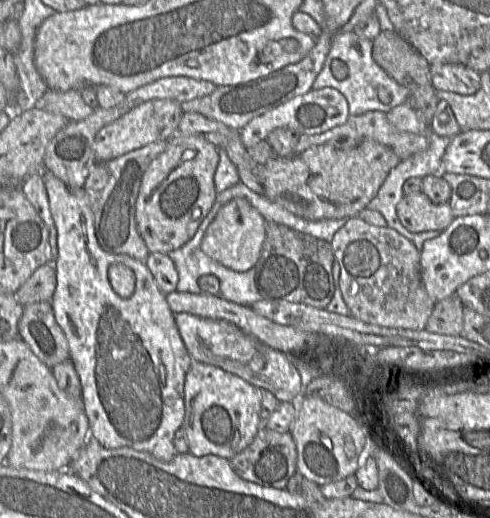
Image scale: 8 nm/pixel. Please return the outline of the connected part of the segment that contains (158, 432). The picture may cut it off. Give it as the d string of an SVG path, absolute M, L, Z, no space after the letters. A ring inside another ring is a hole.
M43 168L41 172L57 229L58 250L54 264L57 285L50 303L55 319L67 338L70 359L80 378L90 436L106 448L129 447L168 462L177 454L173 439L176 431L183 427L184 385L194 362L178 330L175 314L145 261L126 254L111 254L100 247L95 235L94 215L83 189L70 190L51 172ZM113 264L124 264L135 273L135 290L128 298L121 298L110 284L108 269Z

